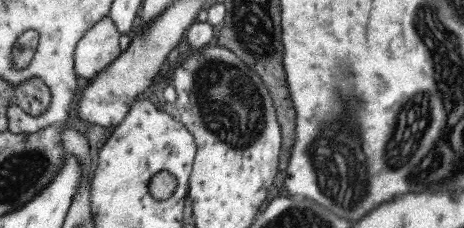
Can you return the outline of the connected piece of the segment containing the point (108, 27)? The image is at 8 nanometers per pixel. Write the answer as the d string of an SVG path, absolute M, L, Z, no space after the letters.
M107 16L90 27L74 51L74 69L81 81L92 81L121 54L121 33Z

